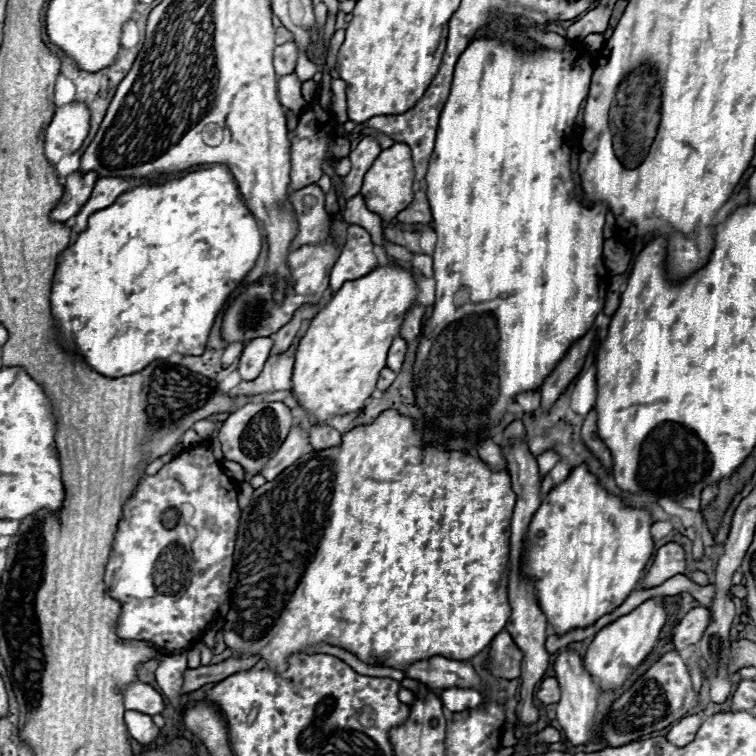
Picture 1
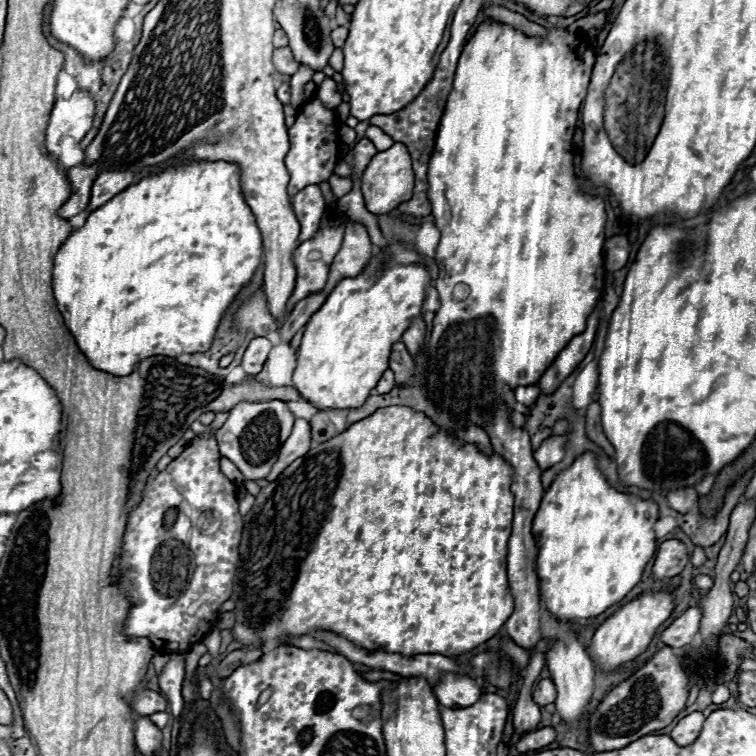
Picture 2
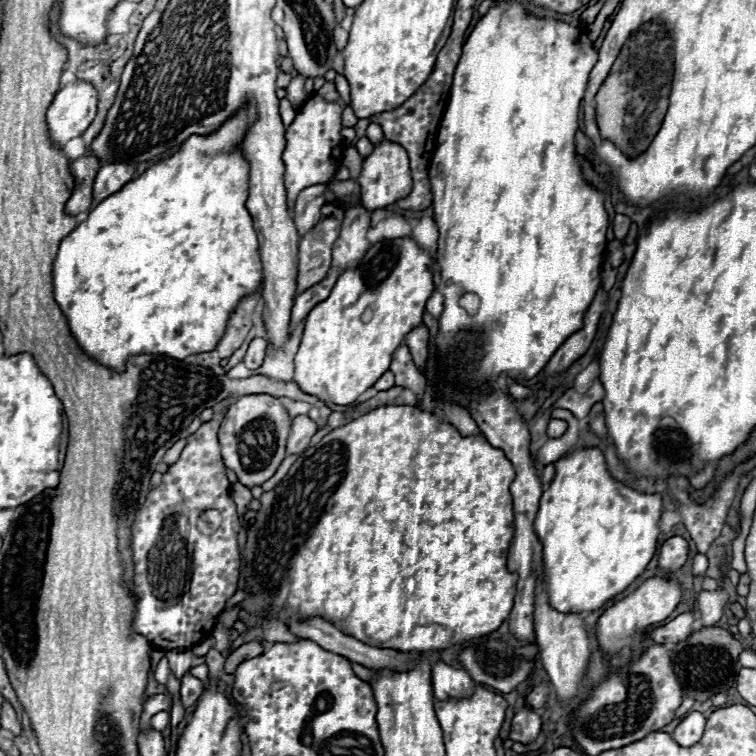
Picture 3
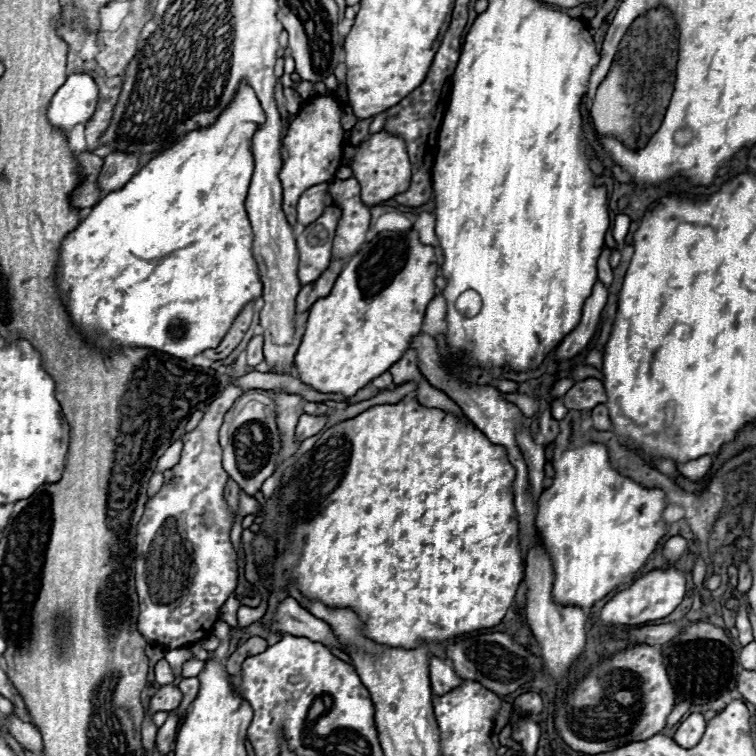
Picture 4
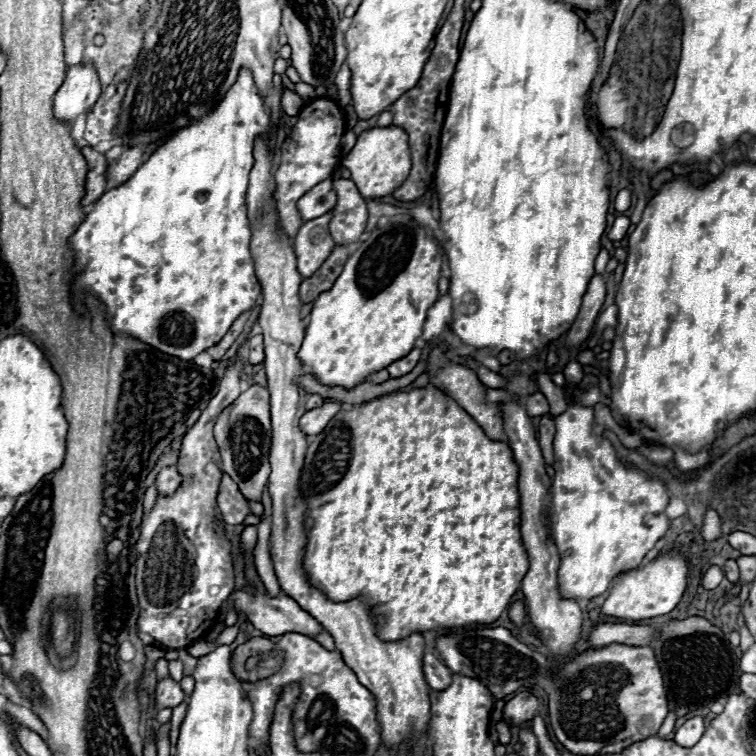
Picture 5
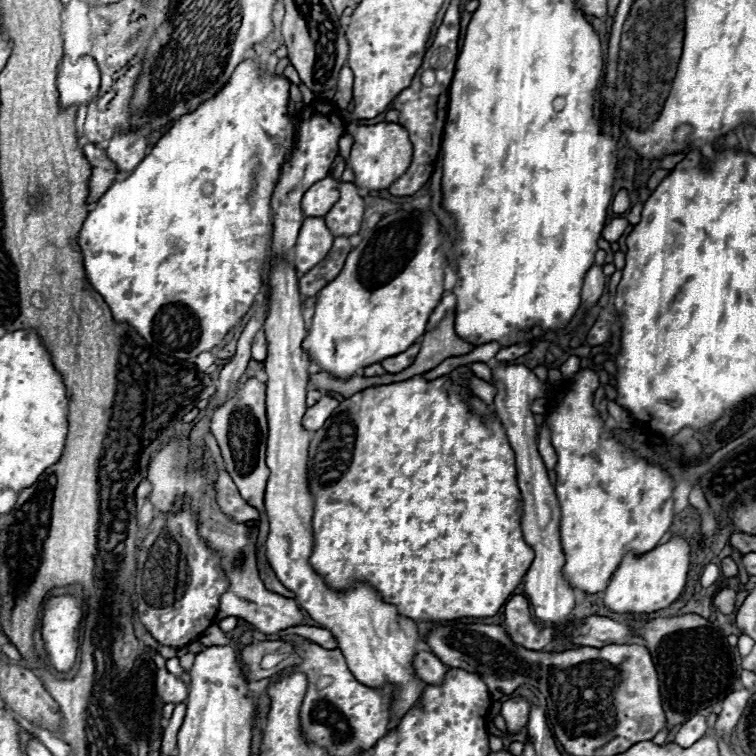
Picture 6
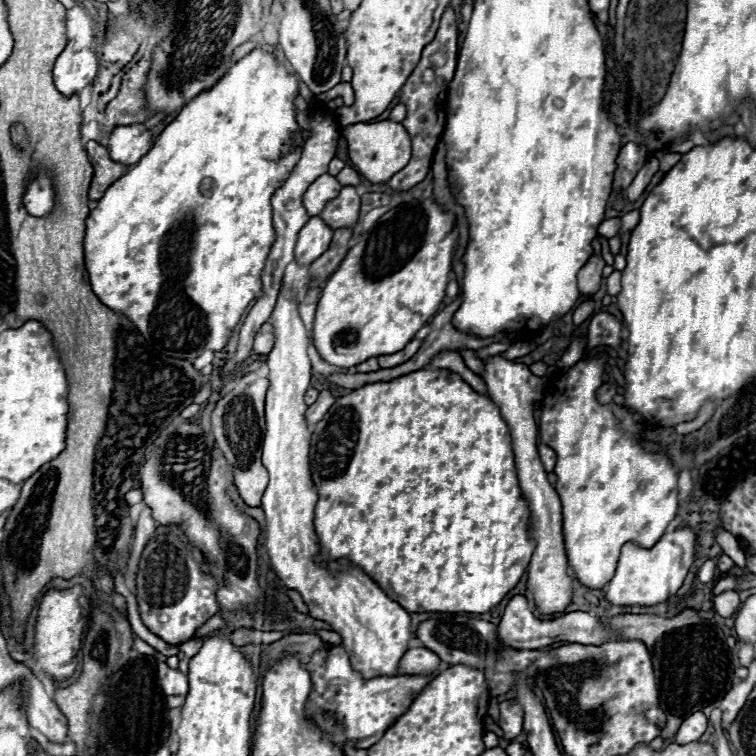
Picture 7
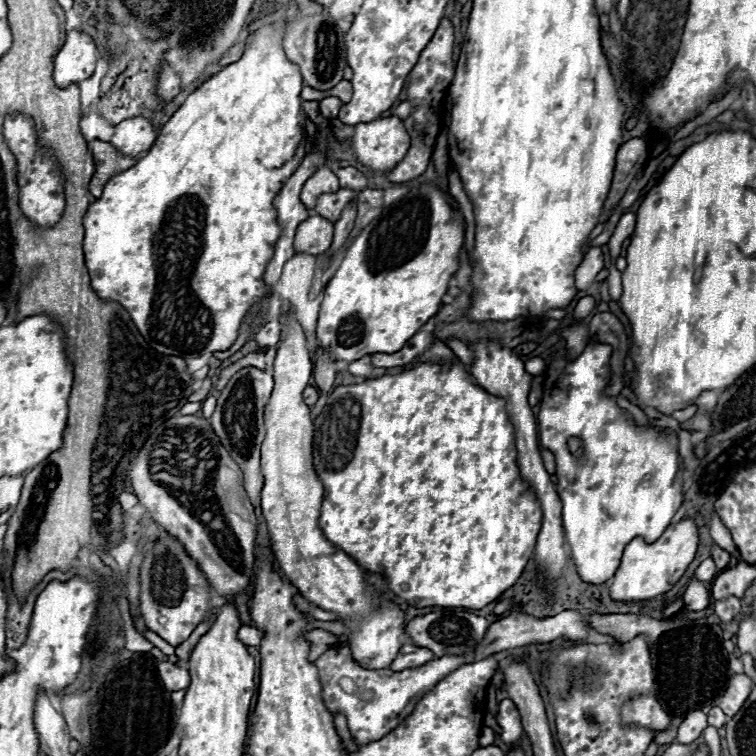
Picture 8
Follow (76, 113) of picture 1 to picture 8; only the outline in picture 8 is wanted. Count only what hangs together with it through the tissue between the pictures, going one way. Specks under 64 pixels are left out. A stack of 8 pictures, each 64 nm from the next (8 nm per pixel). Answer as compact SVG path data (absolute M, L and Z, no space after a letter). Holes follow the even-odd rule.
M68 32L66 44L56 54L54 82L58 88L68 88L70 84L80 84L94 74L98 62L98 50L90 36L80 32Z

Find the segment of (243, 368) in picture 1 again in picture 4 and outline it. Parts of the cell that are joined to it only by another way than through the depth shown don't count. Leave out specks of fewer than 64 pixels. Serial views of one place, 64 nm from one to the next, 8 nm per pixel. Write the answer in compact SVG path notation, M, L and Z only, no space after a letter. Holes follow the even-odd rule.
M258 335L254 336L247 345L247 365L252 366L258 366L262 360L264 360L264 354L263 354L263 344L264 339L263 336Z

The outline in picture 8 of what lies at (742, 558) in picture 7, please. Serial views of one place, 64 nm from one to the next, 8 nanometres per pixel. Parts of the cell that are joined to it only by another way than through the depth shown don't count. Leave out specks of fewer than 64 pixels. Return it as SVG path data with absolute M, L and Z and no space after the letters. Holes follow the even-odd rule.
M714 514L712 520L710 520L710 536L714 538L714 542L716 542L718 546L726 548L738 562L742 562L742 558L740 558L740 554L738 554L738 550L736 550L736 544L734 544L734 540L732 540L732 536L730 536L730 530L720 522L720 518L718 518L716 514Z

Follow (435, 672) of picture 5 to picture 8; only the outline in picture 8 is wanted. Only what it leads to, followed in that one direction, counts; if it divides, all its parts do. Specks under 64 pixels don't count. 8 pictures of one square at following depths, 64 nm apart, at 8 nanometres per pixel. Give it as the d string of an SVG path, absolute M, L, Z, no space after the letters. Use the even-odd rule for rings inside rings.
M404 644L396 656L396 660L392 662L392 670L394 672L402 672L402 670L408 670L408 668L418 668L418 666L424 666L428 664L430 660L434 660L436 656L428 650L428 648L418 648L418 646L410 646L410 644Z

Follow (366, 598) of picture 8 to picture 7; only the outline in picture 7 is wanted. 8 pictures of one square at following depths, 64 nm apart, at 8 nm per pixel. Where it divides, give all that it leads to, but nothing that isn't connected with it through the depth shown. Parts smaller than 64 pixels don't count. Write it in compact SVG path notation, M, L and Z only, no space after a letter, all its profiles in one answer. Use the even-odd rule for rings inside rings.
M280 286L280 294L278 294L278 302L276 308L272 312L270 324L274 326L274 348L272 352L266 356L266 364L270 368L270 388L266 394L266 436L264 436L264 446L262 446L262 462L270 472L270 482L268 488L262 496L262 510L266 512L266 532L268 532L268 540L266 540L266 552L270 558L272 568L276 570L280 582L290 588L296 590L304 604L308 606L308 612L312 618L322 620L326 624L332 626L334 632L338 632L342 636L342 646L346 648L348 656L350 656L350 664L356 672L362 674L362 678L370 680L376 676L400 676L398 666L402 656L406 654L406 650L410 648L408 642L414 638L414 630L410 624L410 614L404 612L404 608L400 608L394 600L390 600L364 572L360 572L358 568L350 566L344 568L344 564L316 564L314 556L318 554L318 536L314 532L314 508L316 508L316 500L318 500L318 492L312 484L310 478L310 438L312 438L312 430L306 426L304 414L306 414L306 402L304 402L304 394L310 386L310 358L308 358L308 334L306 328L298 316L298 306L294 300L290 300L286 296L286 288Z

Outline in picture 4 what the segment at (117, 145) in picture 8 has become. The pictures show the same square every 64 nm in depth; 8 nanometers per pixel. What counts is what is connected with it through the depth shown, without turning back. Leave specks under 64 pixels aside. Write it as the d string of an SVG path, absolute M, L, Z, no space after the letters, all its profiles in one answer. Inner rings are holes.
M112 152L104 158L102 172L98 176L98 186L102 196L120 190L138 170L138 158L124 152Z

